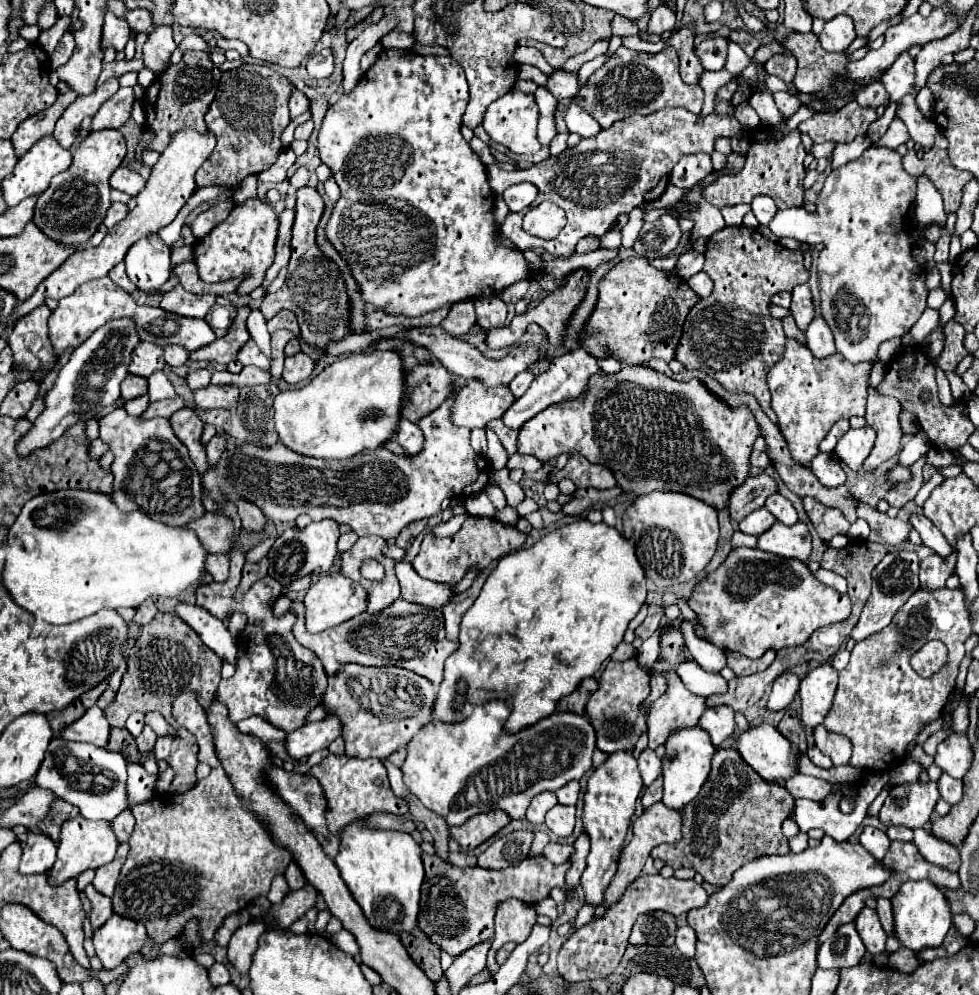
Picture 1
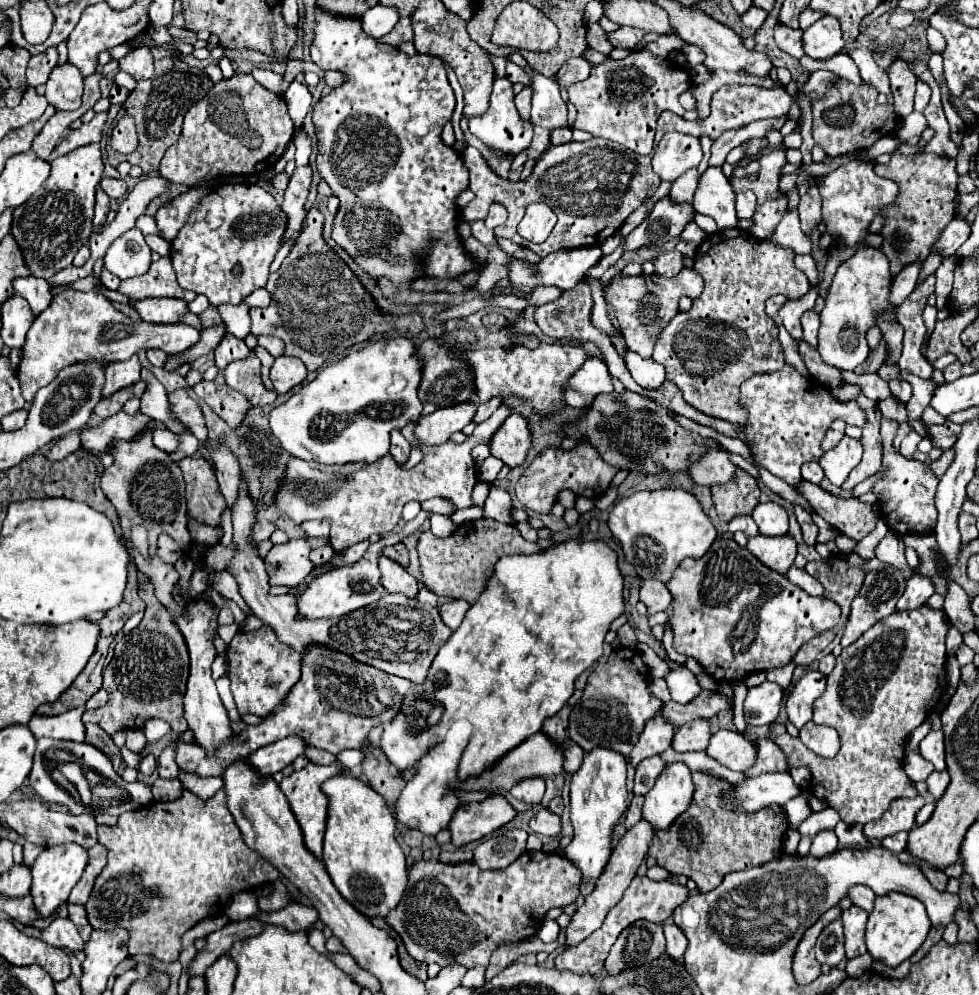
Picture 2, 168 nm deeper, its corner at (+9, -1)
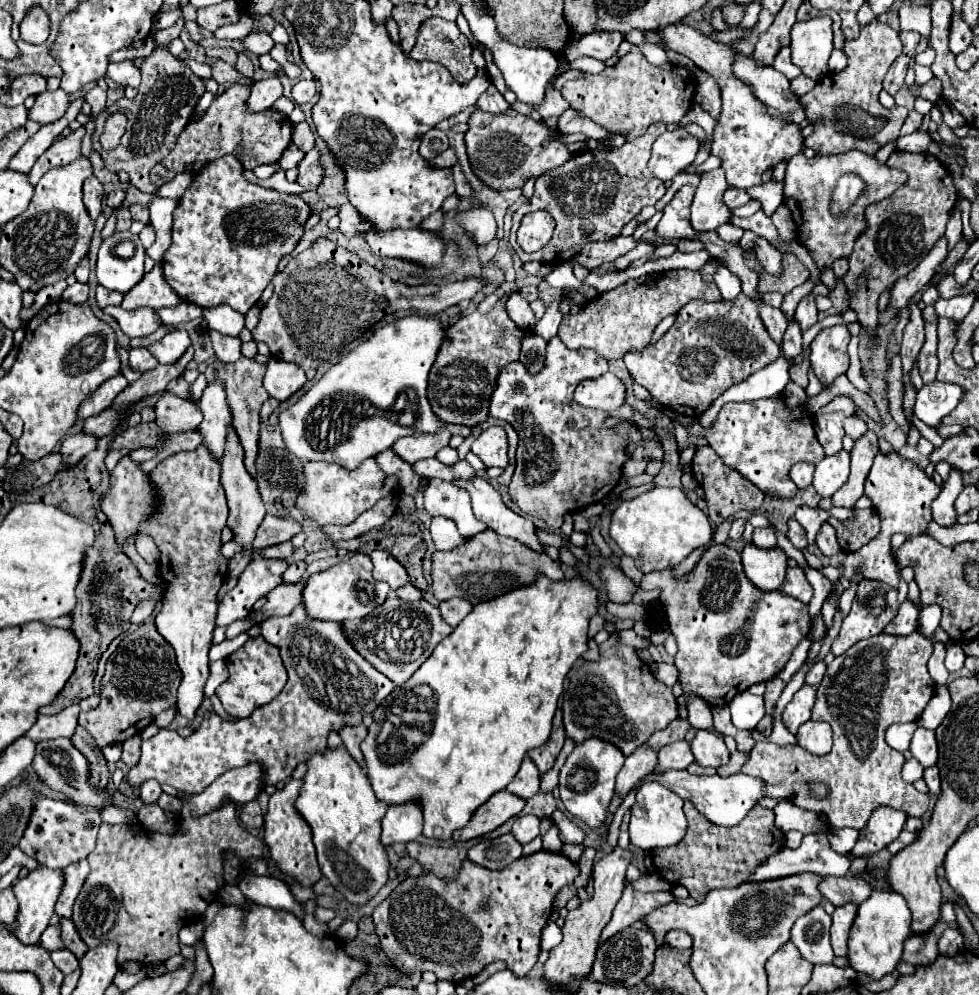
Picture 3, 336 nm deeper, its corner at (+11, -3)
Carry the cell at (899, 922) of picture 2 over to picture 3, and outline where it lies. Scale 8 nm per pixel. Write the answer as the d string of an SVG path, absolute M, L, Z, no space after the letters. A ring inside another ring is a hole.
M872 891L872 895L858 905L856 919L848 935L848 963L854 971L872 979L880 979L896 969L902 957L902 945L910 935L910 909L902 895L894 891Z

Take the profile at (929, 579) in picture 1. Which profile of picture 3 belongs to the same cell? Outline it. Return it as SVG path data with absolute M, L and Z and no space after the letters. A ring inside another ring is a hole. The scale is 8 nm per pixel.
M906 599L900 605L900 611L894 617L894 621L890 621L884 627L884 633L888 633L888 635L910 635L912 631L916 631L916 621L918 621L918 607Z

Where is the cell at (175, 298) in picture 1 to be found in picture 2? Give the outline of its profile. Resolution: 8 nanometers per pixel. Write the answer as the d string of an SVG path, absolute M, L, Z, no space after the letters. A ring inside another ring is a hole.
M148 297L136 301L134 307L138 309L144 321L152 323L178 323L188 313L188 303L174 297L158 297L158 299Z

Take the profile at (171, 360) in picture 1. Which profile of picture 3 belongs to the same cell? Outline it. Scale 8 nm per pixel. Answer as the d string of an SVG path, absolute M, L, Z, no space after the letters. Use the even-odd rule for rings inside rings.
M140 347L140 349L130 349L128 365L130 365L134 371L144 373L144 371L148 371L148 369L156 367L156 365L158 365L158 361L154 359L154 355L152 355L148 349Z

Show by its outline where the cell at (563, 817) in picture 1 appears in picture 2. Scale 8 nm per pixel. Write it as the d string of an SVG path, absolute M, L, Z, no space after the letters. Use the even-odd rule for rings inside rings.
M542 807L532 819L530 819L530 829L536 835L544 837L558 837L562 833L562 821L556 813L550 813L550 809Z

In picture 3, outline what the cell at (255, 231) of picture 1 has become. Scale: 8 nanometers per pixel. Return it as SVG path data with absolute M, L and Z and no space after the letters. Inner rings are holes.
M236 155L214 159L194 175L192 185L180 197L176 211L172 213L172 245L162 259L164 279L182 301L190 301L202 309L226 303L238 313L248 313L276 275L280 259L290 255L302 241L308 217L310 207L298 195L278 193L250 183L244 177L244 167Z

